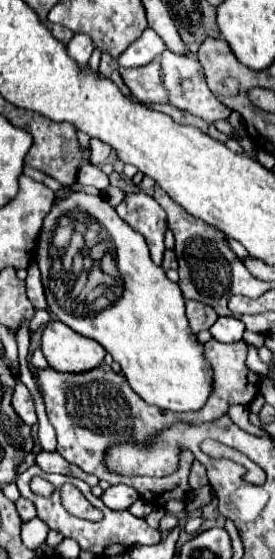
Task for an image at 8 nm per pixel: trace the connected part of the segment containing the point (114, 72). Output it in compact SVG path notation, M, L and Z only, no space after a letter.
M108 53L102 55L102 59L100 59L100 73L102 73L104 77L110 77L110 79L112 79L120 89L122 89L124 95L130 95L128 87L124 85L122 77L120 77L120 73L118 73L118 65L116 65L116 61L114 61L112 55L108 55Z

